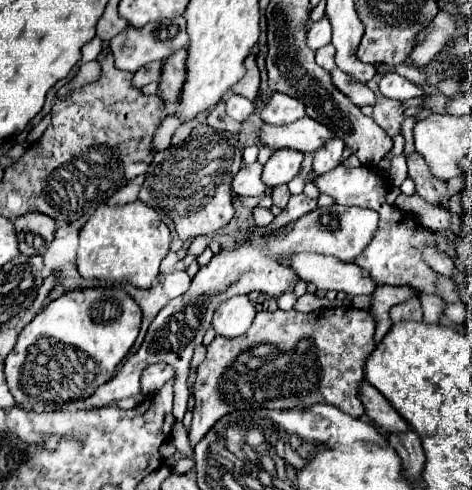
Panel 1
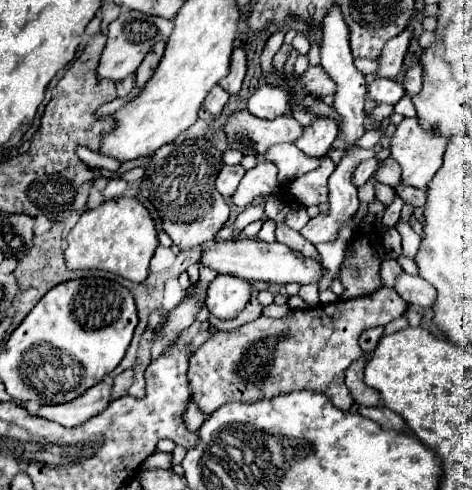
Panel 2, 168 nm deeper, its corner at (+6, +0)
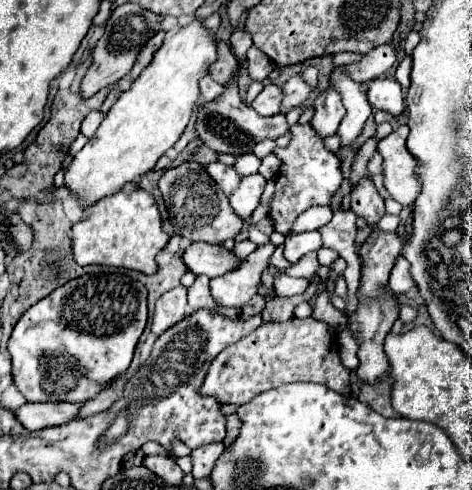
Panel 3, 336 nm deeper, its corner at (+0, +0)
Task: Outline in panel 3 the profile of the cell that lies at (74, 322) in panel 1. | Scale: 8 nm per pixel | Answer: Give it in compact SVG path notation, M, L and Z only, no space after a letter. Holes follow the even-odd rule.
M100 272L74 278L56 288L50 296L28 308L12 330L8 350L12 354L12 378L28 402L86 402L108 382L122 376L136 350L148 318L146 288L122 272Z

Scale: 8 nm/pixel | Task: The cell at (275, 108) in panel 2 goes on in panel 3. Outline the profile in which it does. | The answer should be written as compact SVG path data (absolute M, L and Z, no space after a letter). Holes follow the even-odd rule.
M270 84L270 86L266 86L260 94L258 94L258 98L252 102L252 108L256 110L256 112L260 112L262 116L274 116L274 114L278 114L280 110L280 102L282 102L282 90L278 88L278 86L274 86L274 84Z

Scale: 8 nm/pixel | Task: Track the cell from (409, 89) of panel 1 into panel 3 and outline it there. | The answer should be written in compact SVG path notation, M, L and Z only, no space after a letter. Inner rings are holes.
M378 78L368 84L368 102L372 108L388 112L392 116L400 116L406 110L404 94L400 84L394 78Z

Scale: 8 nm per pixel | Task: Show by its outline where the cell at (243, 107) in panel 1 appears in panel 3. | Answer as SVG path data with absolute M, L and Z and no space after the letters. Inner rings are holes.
M208 74L202 78L202 82L200 82L200 96L202 96L202 100L204 102L210 102L210 100L214 100L216 96L220 96L222 94L222 84L218 84L218 82L214 82Z

